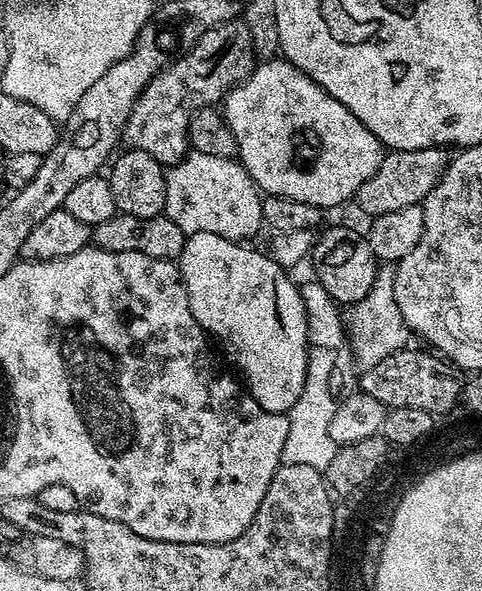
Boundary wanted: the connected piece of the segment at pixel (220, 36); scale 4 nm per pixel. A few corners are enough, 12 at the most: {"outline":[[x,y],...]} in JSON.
{"outline":[[241,18],[201,34],[147,83],[123,127],[164,166],[193,114],[257,67]]}

